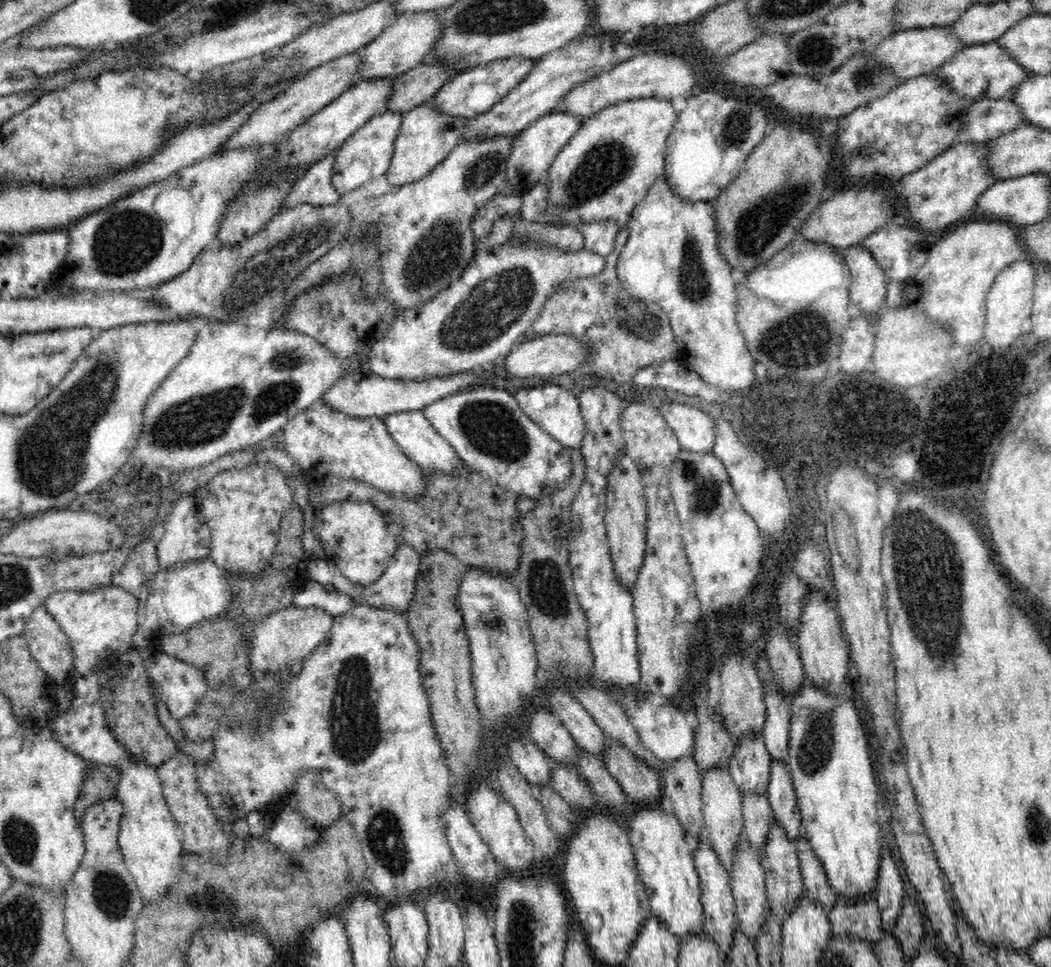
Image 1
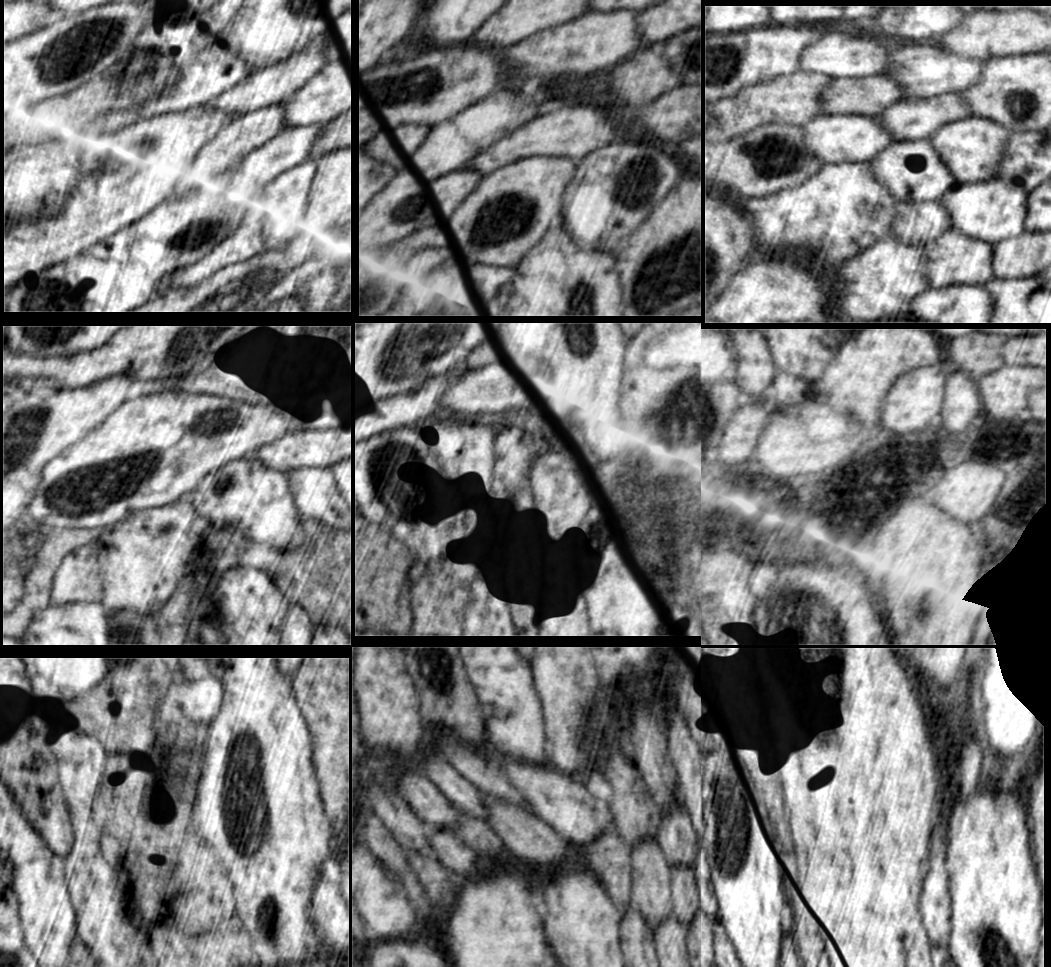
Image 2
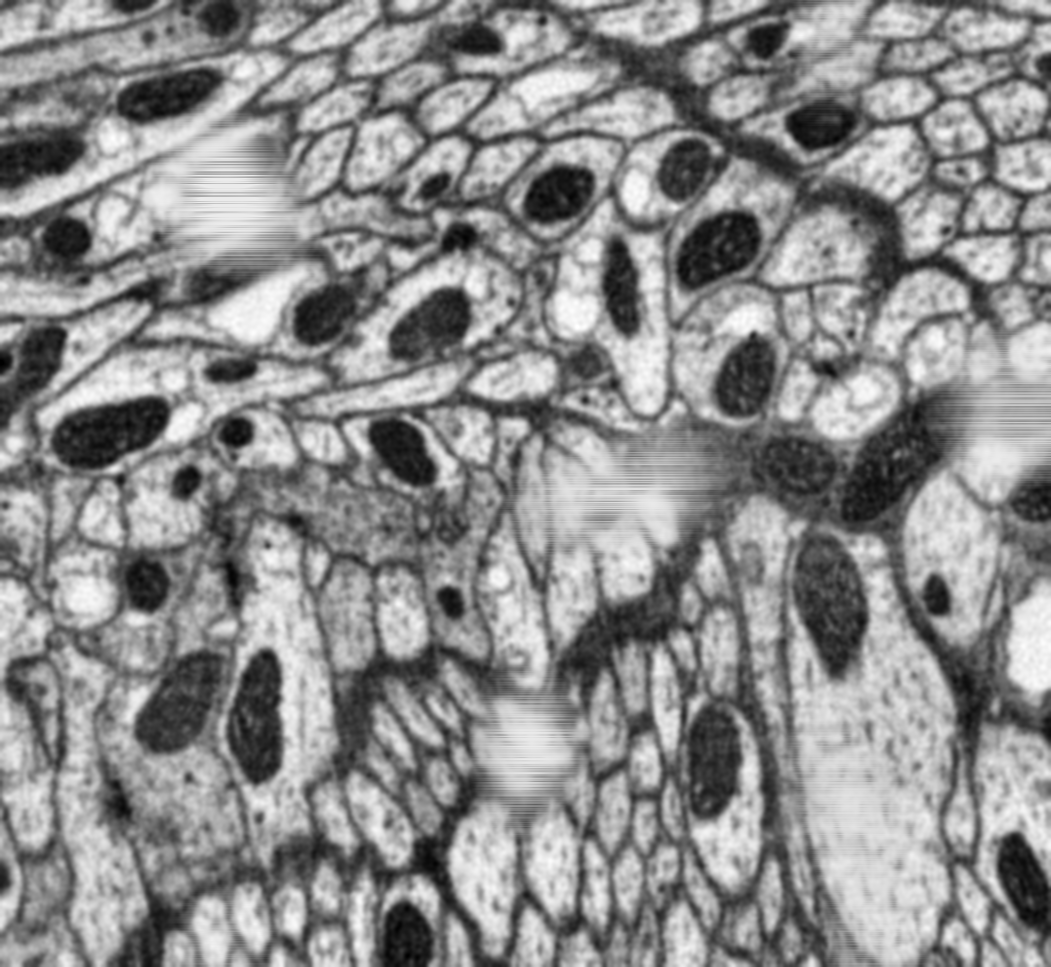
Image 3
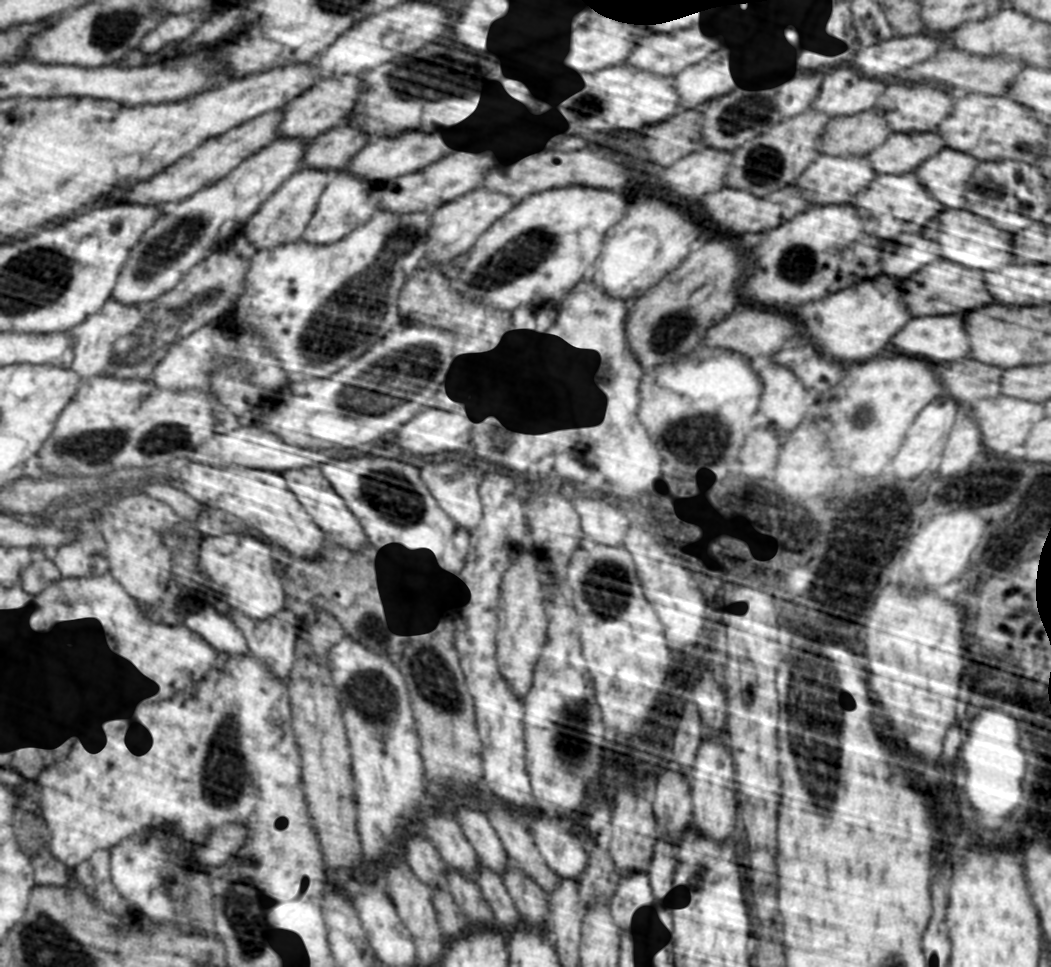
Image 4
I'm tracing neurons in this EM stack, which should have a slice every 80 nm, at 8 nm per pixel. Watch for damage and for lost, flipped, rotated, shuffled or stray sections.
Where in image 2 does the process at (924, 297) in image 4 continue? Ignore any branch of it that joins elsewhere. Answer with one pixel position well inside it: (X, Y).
(957, 259)

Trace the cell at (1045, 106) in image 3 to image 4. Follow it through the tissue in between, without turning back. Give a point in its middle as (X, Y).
(945, 179)

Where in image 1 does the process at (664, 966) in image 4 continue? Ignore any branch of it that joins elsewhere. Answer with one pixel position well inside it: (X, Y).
(781, 794)

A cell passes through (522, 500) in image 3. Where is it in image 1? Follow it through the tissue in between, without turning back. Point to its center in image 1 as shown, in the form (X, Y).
(625, 503)

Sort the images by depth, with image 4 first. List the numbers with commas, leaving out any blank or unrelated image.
4, 1, 2, 3

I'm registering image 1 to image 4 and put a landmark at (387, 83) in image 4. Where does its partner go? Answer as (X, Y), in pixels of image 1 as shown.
(446, 27)

